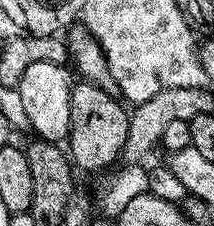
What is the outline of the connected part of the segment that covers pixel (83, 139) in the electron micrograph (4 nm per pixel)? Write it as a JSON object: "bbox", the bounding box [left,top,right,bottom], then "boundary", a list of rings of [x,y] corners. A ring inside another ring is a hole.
{"bbox":[66,80,129,170],"boundary":[[[77,80],[72,87],[70,95],[70,131],[66,142],[70,160],[77,170],[80,169],[106,169],[121,160],[124,144],[126,143],[126,131],[128,130],[129,110],[115,96],[108,94],[109,90],[102,85],[94,85],[90,81]]]}

